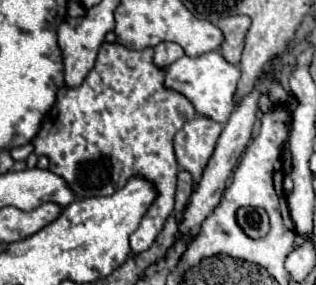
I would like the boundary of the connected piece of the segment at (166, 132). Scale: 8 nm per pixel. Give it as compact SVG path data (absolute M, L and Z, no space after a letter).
M103 44L99 48L99 56L95 68L89 72L85 82L79 88L63 86L57 91L55 106L43 118L39 134L33 138L33 152L37 156L49 158L49 170L59 174L71 190L75 190L75 198L93 198L93 196L111 196L117 188L125 186L129 178L139 176L149 180L155 186L157 198L149 206L143 216L139 228L131 234L131 250L135 254L147 250L155 236L159 234L165 218L173 210L175 202L175 184L177 184L177 160L173 154L173 136L175 132L191 118L197 116L195 108L177 92L163 88L163 70L157 70L153 64L153 50L127 50L121 44Z

